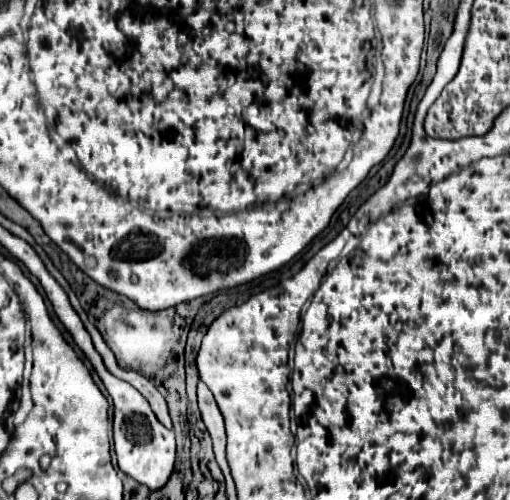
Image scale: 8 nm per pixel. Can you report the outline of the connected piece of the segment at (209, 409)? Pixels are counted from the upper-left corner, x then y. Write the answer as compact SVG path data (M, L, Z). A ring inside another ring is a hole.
M199 381L199 411L203 417L203 423L213 439L213 451L215 451L215 459L219 463L219 467L223 469L225 477L231 479L229 473L229 465L227 465L227 457L225 457L225 427L223 427L223 415L213 399L213 393L207 389L207 385L203 381Z

